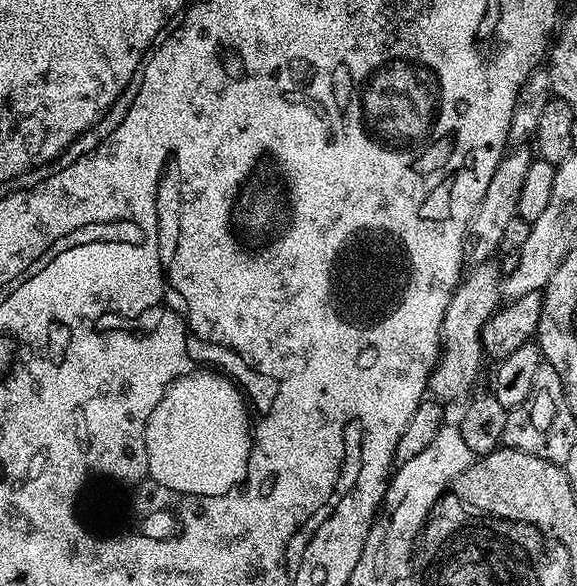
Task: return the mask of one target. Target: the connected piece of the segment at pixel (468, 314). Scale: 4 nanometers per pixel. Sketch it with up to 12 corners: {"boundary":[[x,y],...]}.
{"boundary":[[492,260],[447,303],[428,392],[450,403],[483,362],[481,328],[502,304]]}

